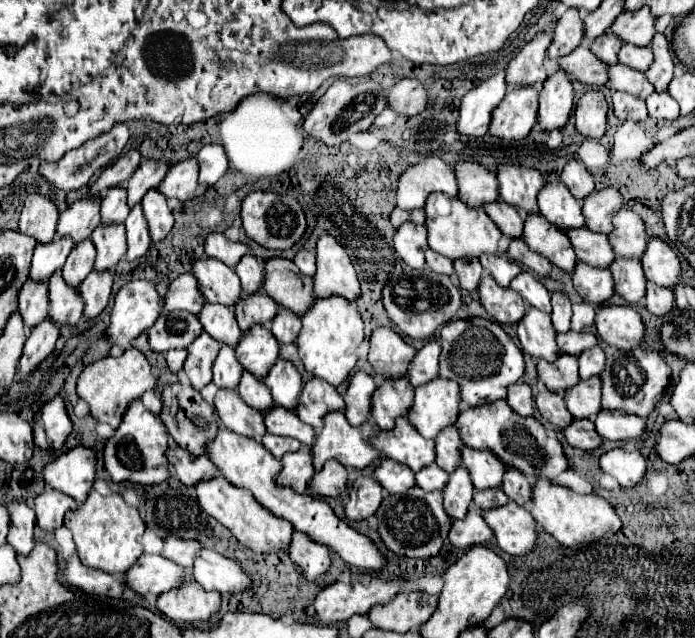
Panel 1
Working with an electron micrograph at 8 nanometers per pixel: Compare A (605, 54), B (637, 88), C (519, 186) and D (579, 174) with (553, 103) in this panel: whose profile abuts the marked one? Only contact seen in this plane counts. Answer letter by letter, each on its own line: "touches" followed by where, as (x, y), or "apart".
A: apart
B: apart
C: apart
D: apart

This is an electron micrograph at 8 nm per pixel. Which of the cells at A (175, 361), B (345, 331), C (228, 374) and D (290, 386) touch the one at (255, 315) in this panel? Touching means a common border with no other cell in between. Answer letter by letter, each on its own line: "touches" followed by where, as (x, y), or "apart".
A: apart
B: apart
C: apart
D: apart

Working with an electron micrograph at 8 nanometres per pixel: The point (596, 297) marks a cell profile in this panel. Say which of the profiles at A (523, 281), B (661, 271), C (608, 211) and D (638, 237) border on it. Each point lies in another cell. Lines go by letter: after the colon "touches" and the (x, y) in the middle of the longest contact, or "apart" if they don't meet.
A: apart
B: apart
C: apart
D: apart

